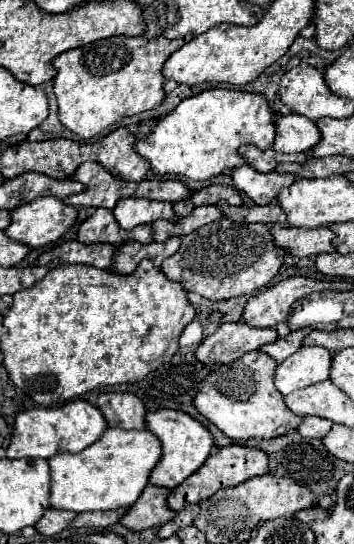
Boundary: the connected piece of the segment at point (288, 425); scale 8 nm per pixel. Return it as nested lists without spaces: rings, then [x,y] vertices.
[[[260,351],[246,353],[228,365],[220,365],[200,383],[200,389],[194,397],[194,407],[234,441],[280,437],[290,429],[296,429],[304,417],[288,411],[284,405],[280,391],[274,387],[274,369],[276,361]]]

